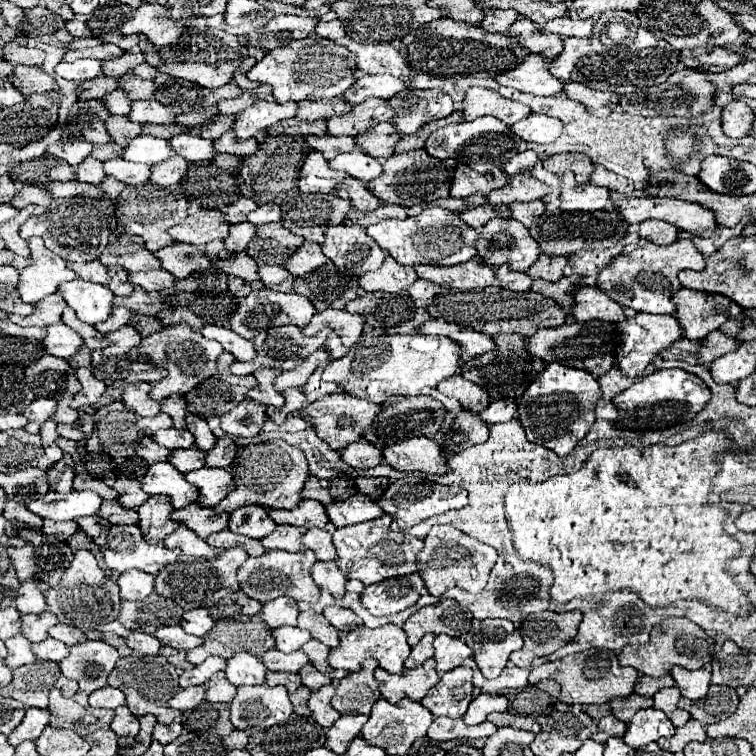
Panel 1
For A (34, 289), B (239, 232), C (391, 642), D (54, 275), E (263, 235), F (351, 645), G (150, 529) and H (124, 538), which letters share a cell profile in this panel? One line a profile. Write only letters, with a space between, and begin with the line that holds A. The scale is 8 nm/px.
A D
B
C F
E
G
H

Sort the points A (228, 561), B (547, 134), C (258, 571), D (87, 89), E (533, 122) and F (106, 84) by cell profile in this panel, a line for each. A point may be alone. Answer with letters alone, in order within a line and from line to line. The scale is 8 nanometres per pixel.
A
B E
C
D F

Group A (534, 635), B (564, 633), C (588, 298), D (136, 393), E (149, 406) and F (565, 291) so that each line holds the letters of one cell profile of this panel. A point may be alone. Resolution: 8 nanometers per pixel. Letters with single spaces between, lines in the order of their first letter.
A B
C
D E
F

